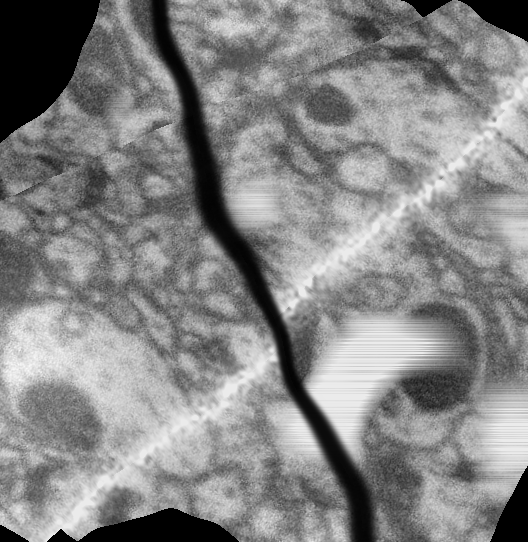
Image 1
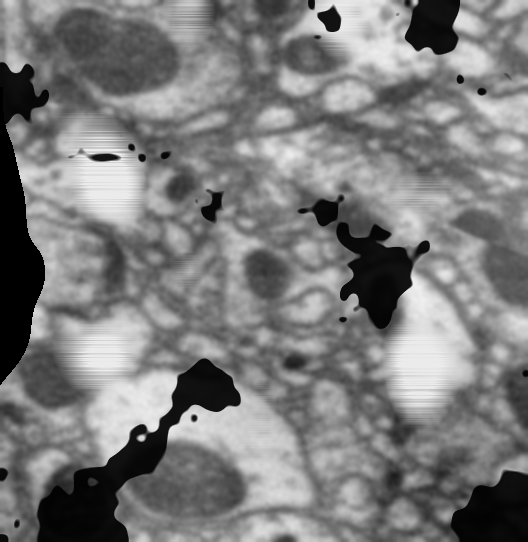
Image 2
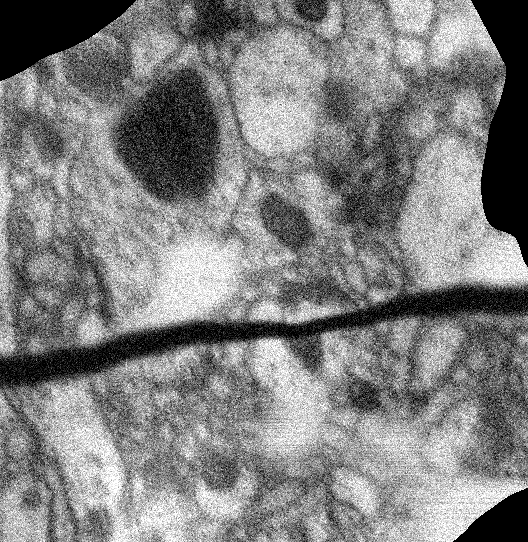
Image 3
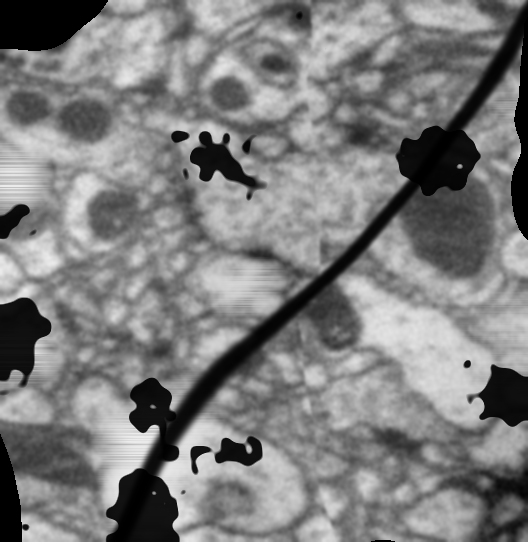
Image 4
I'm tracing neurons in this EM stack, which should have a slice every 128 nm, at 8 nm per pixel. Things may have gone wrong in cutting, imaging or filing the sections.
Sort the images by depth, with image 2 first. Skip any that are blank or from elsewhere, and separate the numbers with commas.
2, 1, 4, 3

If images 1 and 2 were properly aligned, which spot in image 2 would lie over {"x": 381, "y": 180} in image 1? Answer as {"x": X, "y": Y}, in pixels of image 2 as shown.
{"x": 373, "y": 102}

